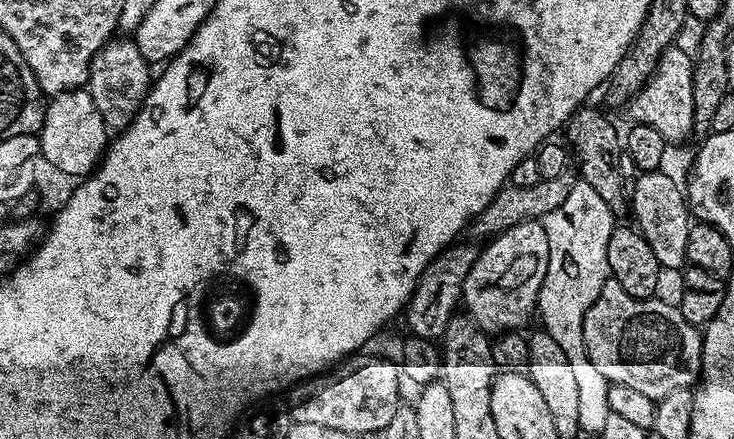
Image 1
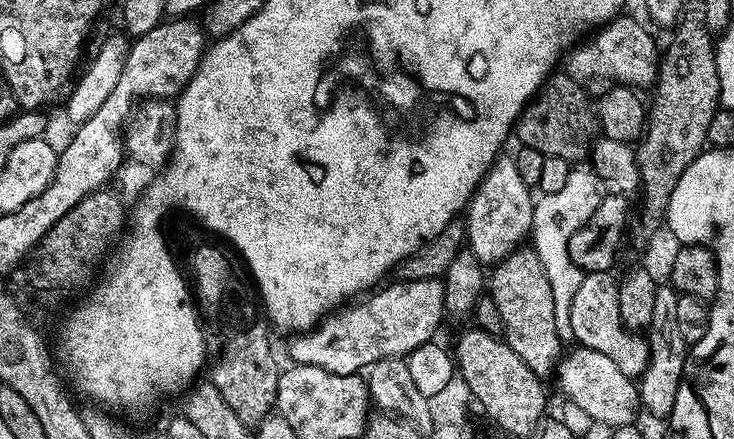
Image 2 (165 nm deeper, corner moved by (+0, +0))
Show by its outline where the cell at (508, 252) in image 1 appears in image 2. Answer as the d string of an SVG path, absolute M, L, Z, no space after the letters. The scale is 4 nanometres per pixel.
M504 154L482 178L476 192L468 201L466 223L467 247L485 266L495 266L529 239L532 230L533 189L522 182L518 166L511 155Z

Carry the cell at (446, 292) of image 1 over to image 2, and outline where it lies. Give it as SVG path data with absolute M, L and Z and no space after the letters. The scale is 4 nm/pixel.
M399 279L395 283L372 294L377 296L364 298L369 300L356 302L361 304L353 303L352 309L344 306L325 316L310 331L293 335L288 344L291 363L322 366L322 370L330 370L330 374L354 376L368 370L379 360L407 357L416 348L431 341L440 323L446 320L443 279Z

